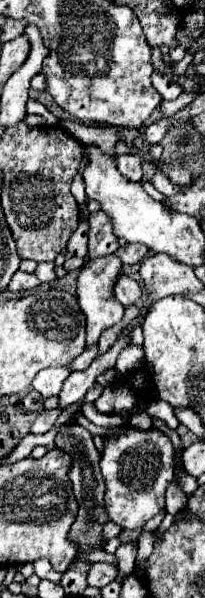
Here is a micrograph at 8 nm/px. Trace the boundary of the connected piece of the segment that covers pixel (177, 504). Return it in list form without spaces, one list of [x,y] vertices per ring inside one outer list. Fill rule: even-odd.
[[[173,479],[173,483],[169,483],[169,491],[165,493],[165,511],[177,515],[181,509],[185,509],[185,499],[187,499],[185,491],[177,483],[177,479]]]

